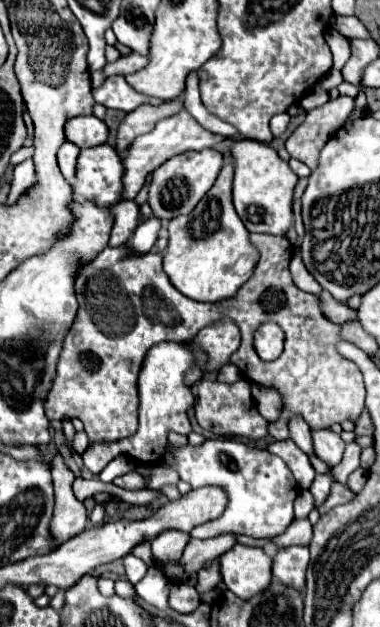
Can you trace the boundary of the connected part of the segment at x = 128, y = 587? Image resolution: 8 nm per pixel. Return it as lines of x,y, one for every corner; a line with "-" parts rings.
123,579
115,581
115,593
117,593
119,597
123,597
123,599
127,599
127,601
133,601
133,603
137,603
137,605
139,605
139,601
137,601
137,591
135,591
135,585
133,585
133,583
129,583
129,581
123,581

